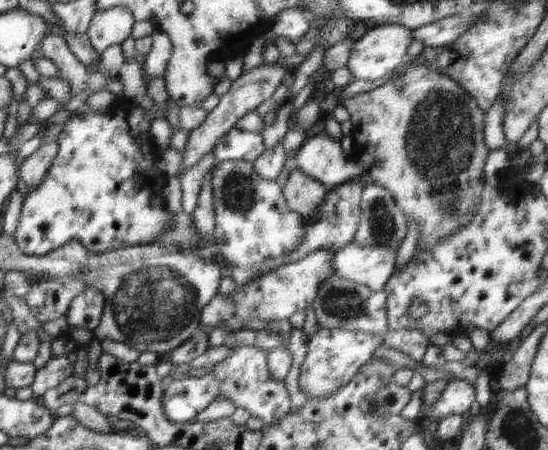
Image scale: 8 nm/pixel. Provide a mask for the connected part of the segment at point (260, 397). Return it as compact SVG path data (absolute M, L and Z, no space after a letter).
M254 346L234 347L223 361L216 363L202 376L192 373L182 380L168 379L162 394L163 412L171 421L186 423L194 420L214 398L228 398L236 408L246 408L251 416L260 418L264 422L263 429L266 429L268 425L286 417L292 403L284 381L269 375L267 353Z

